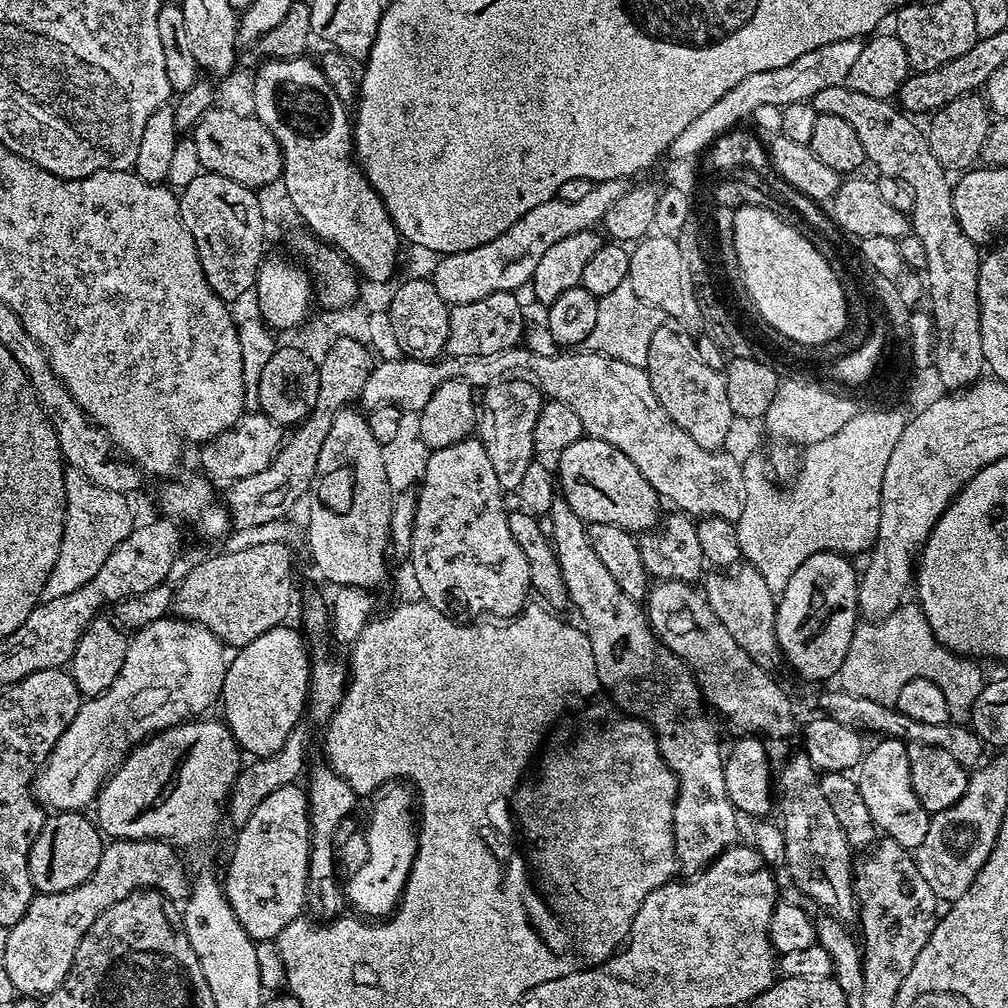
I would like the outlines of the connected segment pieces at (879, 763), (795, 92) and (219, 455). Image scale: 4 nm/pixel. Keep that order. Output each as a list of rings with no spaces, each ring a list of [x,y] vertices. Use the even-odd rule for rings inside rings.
[[[880,738],[875,741],[877,744],[867,749],[864,753],[864,759],[858,765],[858,783],[862,802],[866,802],[866,810],[870,814],[873,824],[887,839],[898,842],[898,846],[914,850],[926,838],[926,830],[930,814],[918,802],[918,794],[914,794],[914,786],[910,782],[910,762],[908,761],[908,744],[903,740],[894,740],[891,738]]]
[[[857,38],[854,40],[836,40],[833,44],[818,46],[802,58],[794,58],[794,62],[786,62],[786,66],[778,66],[774,70],[762,70],[760,74],[750,74],[738,82],[738,84],[728,90],[725,96],[730,96],[736,100],[736,118],[738,125],[751,119],[758,106],[776,106],[784,108],[790,102],[811,102],[820,91],[826,90],[836,82],[847,81],[850,69],[854,66],[854,61],[858,54],[862,54],[864,40]]]
[[[245,411],[237,424],[199,449],[200,464],[205,472],[203,475],[209,481],[221,480],[221,485],[227,486],[234,480],[241,480],[250,474],[258,474],[258,470],[266,470],[272,464],[276,453],[280,451],[282,443],[280,432],[282,432],[281,425],[272,421],[264,412]]]

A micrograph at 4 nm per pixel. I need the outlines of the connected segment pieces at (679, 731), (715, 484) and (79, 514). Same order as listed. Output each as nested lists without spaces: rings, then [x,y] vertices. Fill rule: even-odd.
[[[557,498],[552,504],[552,509],[547,514],[547,519],[552,520],[552,536],[550,532],[550,543],[552,549],[556,552],[558,558],[558,566],[562,570],[562,582],[566,582],[566,590],[571,607],[580,611],[579,623],[582,625],[584,632],[588,635],[590,641],[590,650],[594,654],[594,666],[596,673],[600,679],[600,686],[610,697],[611,703],[615,705],[621,713],[627,714],[629,717],[643,720],[645,724],[651,728],[652,733],[656,736],[656,745],[660,751],[660,757],[666,762],[666,766],[676,776],[676,801],[674,802],[674,818],[672,819],[672,833],[674,834],[674,850],[676,851],[676,862],[679,871],[684,874],[699,874],[714,863],[727,848],[733,847],[737,843],[736,840],[736,819],[738,813],[736,807],[730,802],[728,791],[726,790],[726,778],[724,777],[725,753],[720,753],[720,736],[716,733],[716,724],[708,717],[709,709],[706,707],[706,701],[702,695],[702,689],[696,682],[695,675],[691,668],[685,664],[684,659],[675,656],[665,644],[661,644],[660,639],[656,637],[656,633],[652,630],[652,625],[648,623],[647,611],[642,607],[641,601],[630,598],[630,594],[622,594],[622,590],[618,586],[616,579],[610,574],[610,570],[606,570],[606,566],[602,566],[598,554],[594,554],[594,550],[590,546],[588,538],[588,529],[586,521],[578,518],[578,514],[574,514],[574,510],[570,510],[563,499]]]
[[[517,346],[505,348],[494,357],[479,356],[469,360],[415,360],[404,356],[398,360],[379,361],[371,369],[358,400],[368,410],[380,404],[392,404],[401,413],[419,414],[436,388],[448,380],[460,379],[473,389],[484,390],[491,385],[488,384],[491,380],[525,368],[536,379],[533,380],[535,387],[545,397],[566,402],[566,406],[582,418],[587,435],[610,442],[610,446],[622,450],[622,454],[642,470],[657,496],[665,501],[673,500],[684,514],[692,518],[738,520],[744,501],[741,461],[725,450],[698,446],[682,426],[675,424],[654,394],[645,369],[587,350],[564,350],[559,354],[561,356],[531,356],[524,346]]]
[[[65,467],[64,497],[64,533],[58,550],[58,562],[54,562],[54,570],[50,570],[50,578],[46,578],[44,587],[44,596],[48,598],[74,594],[74,590],[86,586],[86,582],[102,570],[102,562],[110,558],[118,542],[125,540],[134,527],[129,497],[90,482],[82,470]]]

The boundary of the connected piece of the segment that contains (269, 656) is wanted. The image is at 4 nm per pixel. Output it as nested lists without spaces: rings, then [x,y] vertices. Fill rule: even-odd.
[[[281,626],[274,630],[266,630],[254,642],[235,653],[236,656],[227,661],[225,682],[222,693],[224,704],[223,719],[232,731],[232,737],[245,753],[252,758],[269,758],[275,752],[282,750],[282,746],[290,738],[290,730],[301,723],[306,712],[308,702],[308,677],[310,675],[310,648],[305,637],[289,626]]]

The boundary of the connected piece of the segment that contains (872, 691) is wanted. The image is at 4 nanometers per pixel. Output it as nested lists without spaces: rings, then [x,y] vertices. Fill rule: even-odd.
[[[901,606],[884,620],[860,622],[851,633],[848,650],[843,653],[838,673],[843,691],[868,696],[880,704],[895,705],[898,690],[921,676],[934,682],[946,694],[948,715],[953,721],[968,722],[978,694],[984,689],[986,675],[976,664],[960,664],[961,657],[939,644],[930,622],[919,607]]]

